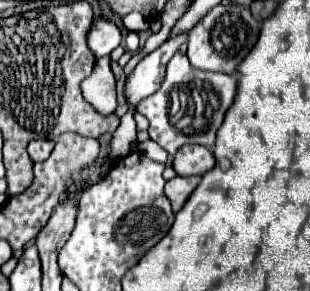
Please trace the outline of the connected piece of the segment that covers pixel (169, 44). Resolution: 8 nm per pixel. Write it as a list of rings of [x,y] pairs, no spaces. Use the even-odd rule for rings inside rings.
[[[189,32],[185,34],[177,34],[169,40],[165,40],[157,50],[153,50],[151,54],[147,54],[133,70],[133,74],[127,80],[125,86],[125,96],[129,98],[131,104],[137,106],[137,102],[149,94],[153,94],[163,78],[165,78],[165,64],[173,58],[173,54],[181,48],[181,44],[187,42]]]

